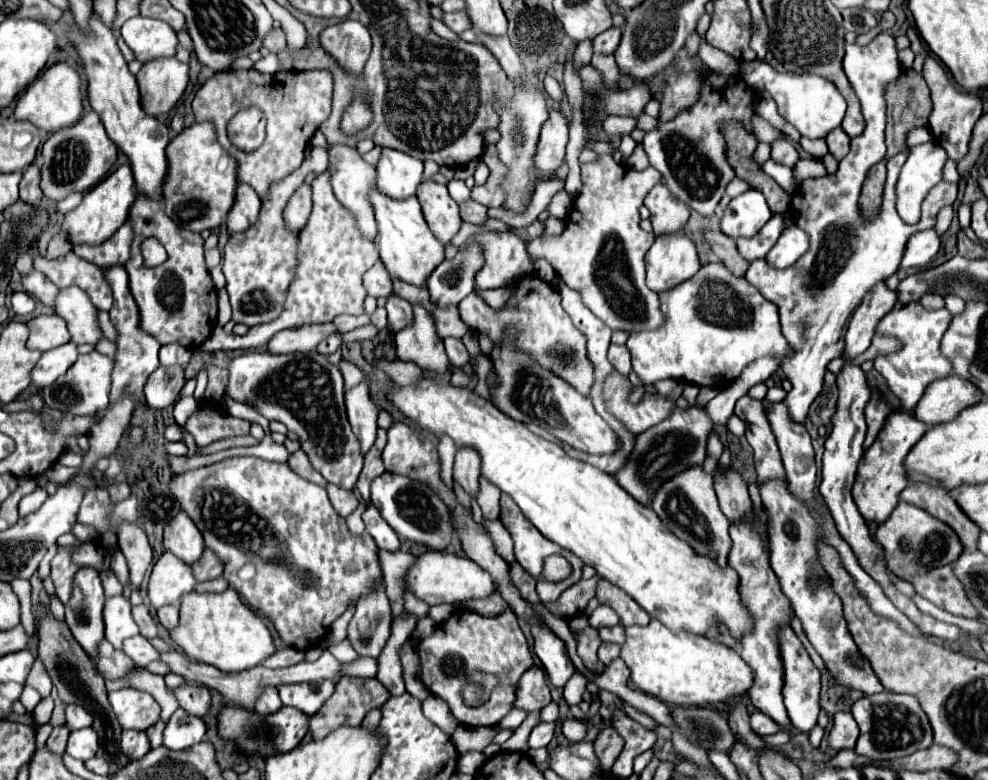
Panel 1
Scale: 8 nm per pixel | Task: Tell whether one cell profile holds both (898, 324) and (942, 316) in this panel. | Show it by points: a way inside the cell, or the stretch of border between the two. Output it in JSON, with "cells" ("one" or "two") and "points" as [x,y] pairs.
{"cells":"one","points":[[920,325]]}

